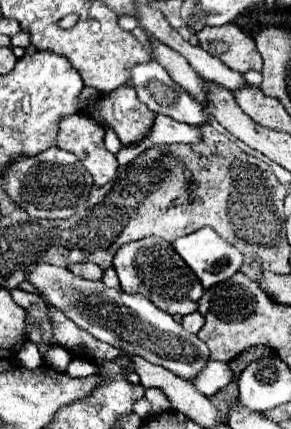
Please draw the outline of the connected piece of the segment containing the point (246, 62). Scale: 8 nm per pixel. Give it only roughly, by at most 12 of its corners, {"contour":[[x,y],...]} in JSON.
{"contour":[[232,23],[204,27],[206,53],[238,73],[262,69],[254,39]]}

